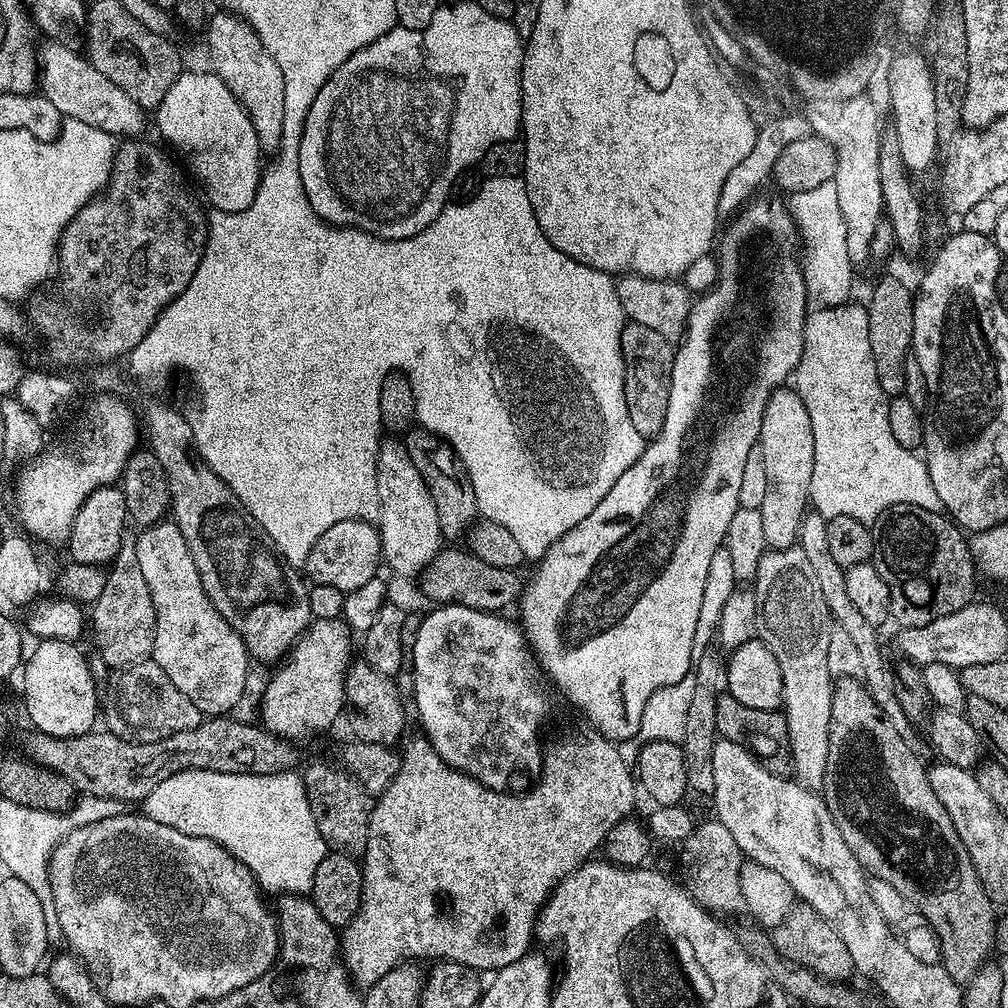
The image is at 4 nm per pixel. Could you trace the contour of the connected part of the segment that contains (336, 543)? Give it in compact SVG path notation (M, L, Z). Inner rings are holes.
M347 520L346 522L334 522L326 534L314 542L310 554L306 558L303 571L312 584L322 586L338 586L338 590L350 593L358 590L370 582L370 578L378 575L378 569L382 564L380 551L380 534L375 523L367 520Z

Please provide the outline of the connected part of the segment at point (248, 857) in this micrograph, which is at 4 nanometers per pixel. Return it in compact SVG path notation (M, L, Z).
M188 768L185 772L166 778L166 782L158 782L158 786L154 786L154 790L150 790L148 797L142 801L142 812L154 818L154 822L162 822L162 826L174 826L174 830L182 830L182 834L218 842L256 875L256 882L265 893L276 892L289 896L311 893L314 870L318 870L318 862L322 862L322 858L330 851L314 822L314 814L310 814L304 781L295 771L253 776L247 772Z

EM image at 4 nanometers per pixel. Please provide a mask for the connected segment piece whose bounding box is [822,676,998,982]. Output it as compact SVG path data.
M841 676L833 683L832 701L830 702L830 750L826 754L826 774L822 789L826 806L838 826L842 838L846 841L846 846L850 846L850 854L854 854L854 858L858 858L860 867L869 877L882 882L890 882L890 886L894 886L894 890L898 890L898 894L902 894L902 898L906 898L906 902L910 902L920 911L922 918L926 918L926 922L930 922L930 926L938 938L940 963L944 965L946 974L950 974L950 978L954 978L958 982L967 982L989 959L988 951L993 951L998 915L996 916L995 910L992 909L994 907L992 897L989 896L978 878L978 870L974 870L974 862L970 862L970 854L966 854L966 846L962 846L962 838L958 838L958 830L954 830L954 822L950 822L950 814L946 814L946 806L942 806L942 802L938 802L938 794L934 794L928 781L928 768L920 759L921 757L917 753L910 750L910 746L906 746L906 742L902 742L902 738L898 738L898 730L894 730L890 718L886 718L886 714L882 714L882 710L874 702L874 698L870 698L863 679L855 676Z

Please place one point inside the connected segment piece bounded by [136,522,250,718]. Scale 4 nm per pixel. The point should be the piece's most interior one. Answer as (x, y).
(201, 653)

